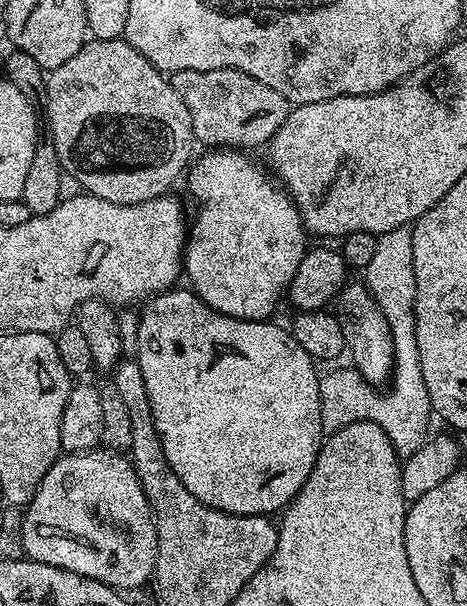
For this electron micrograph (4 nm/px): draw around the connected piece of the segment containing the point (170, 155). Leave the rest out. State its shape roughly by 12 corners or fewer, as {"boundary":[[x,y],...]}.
{"boundary":[[89,39],[44,81],[81,189],[165,195],[190,110],[134,46]]}

